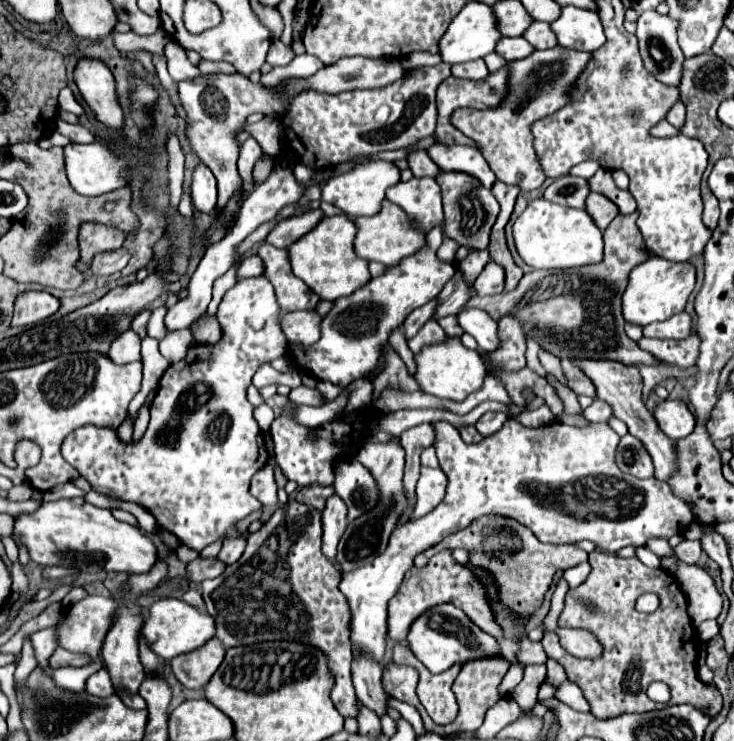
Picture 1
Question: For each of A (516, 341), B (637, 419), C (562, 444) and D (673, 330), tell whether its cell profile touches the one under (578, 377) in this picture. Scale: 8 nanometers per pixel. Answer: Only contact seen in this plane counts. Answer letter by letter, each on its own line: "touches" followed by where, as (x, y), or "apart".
A: apart
B: touches (587, 377)
C: apart
D: apart

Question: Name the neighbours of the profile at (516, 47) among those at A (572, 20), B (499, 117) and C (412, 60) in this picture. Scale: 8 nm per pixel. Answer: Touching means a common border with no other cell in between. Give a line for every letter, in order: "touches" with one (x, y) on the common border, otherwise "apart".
A: apart
B: touches (521, 58)
C: apart

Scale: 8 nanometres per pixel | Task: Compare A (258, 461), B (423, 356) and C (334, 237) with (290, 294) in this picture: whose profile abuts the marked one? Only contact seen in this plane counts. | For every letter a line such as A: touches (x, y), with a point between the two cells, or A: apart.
A: touches (274, 292)
B: apart
C: touches (299, 277)

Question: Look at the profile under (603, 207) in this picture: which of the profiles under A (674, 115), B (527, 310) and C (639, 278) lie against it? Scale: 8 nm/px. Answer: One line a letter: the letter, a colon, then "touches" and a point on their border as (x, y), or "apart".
A: apart
B: touches (611, 221)
C: apart

